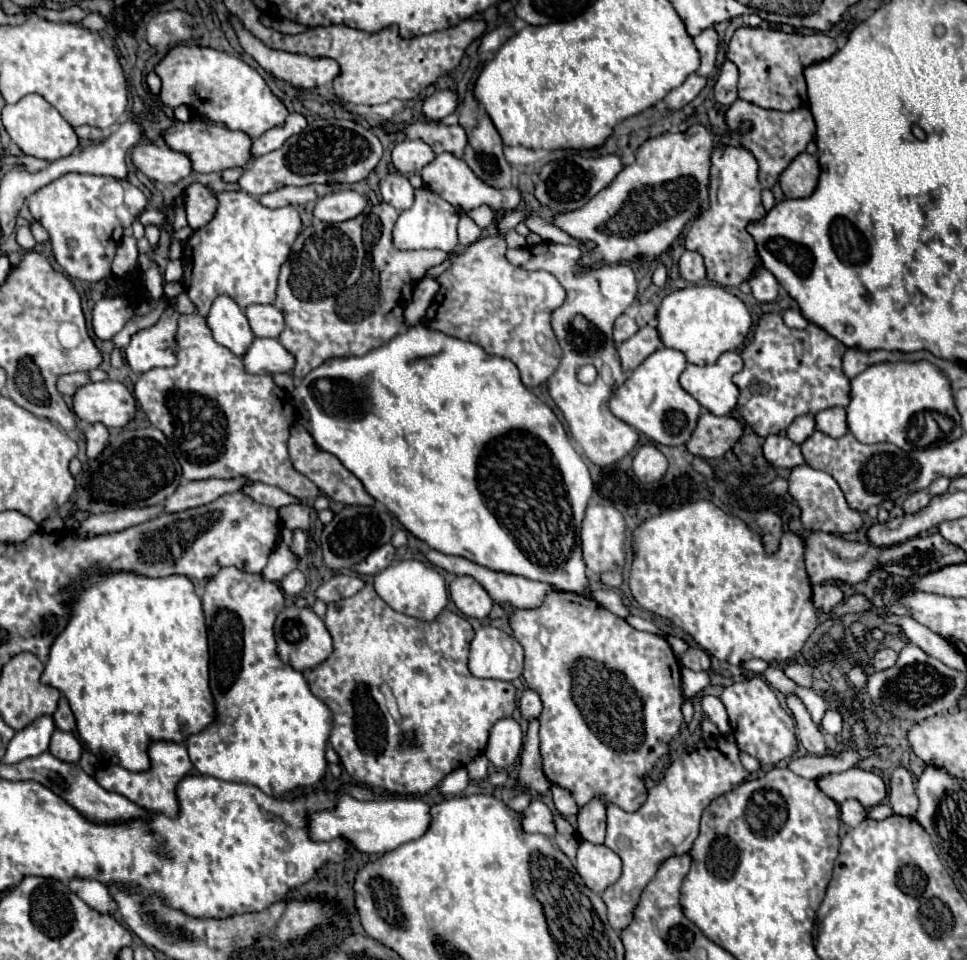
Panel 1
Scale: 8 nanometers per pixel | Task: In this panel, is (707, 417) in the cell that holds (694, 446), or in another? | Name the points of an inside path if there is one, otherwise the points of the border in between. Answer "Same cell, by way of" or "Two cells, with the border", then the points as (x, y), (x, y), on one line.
Same cell, by way of (702, 434)

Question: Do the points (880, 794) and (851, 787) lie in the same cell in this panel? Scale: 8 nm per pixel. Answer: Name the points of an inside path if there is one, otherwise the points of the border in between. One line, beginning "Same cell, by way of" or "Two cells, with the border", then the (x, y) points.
Same cell, by way of (865, 790)

